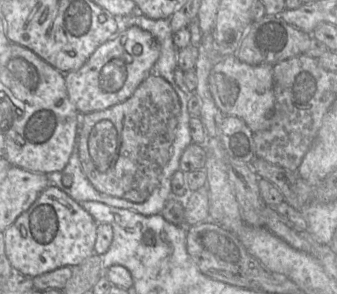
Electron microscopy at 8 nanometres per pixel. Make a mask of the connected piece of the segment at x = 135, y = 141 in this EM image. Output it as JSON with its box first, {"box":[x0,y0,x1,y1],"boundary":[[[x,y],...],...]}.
{"box":[79,73,180,203],"boundary":[[[150,73],[125,101],[102,111],[81,114],[79,159],[83,173],[100,193],[142,203],[160,182],[160,176],[171,156],[180,115],[179,97],[172,86],[160,75]]]}

